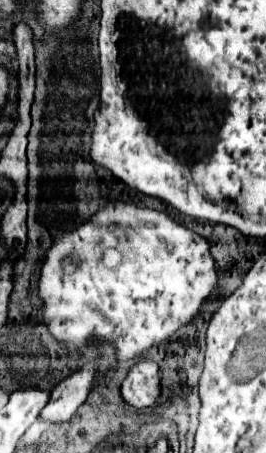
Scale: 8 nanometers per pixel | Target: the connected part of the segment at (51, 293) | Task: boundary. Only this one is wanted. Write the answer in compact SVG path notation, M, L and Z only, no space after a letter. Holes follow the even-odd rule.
M113 202L99 210L91 222L53 242L41 268L39 296L45 302L45 322L59 342L81 346L93 338L107 338L117 346L121 358L133 358L153 344L167 340L175 330L187 324L199 312L201 302L211 294L215 284L215 262L205 238L175 224L163 212L139 204ZM109 248L121 252L119 262L105 262L105 252Z

